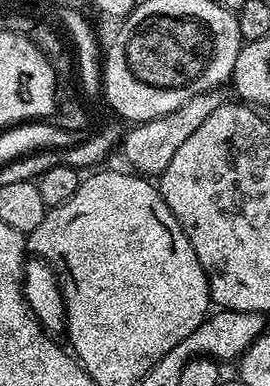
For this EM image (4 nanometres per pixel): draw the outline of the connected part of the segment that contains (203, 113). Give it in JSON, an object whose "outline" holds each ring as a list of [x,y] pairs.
{"outline":[[[211,91],[192,95],[192,99],[176,107],[176,111],[168,115],[160,115],[151,121],[139,121],[133,127],[127,128],[120,142],[122,157],[130,164],[127,166],[139,175],[162,174],[168,167],[168,163],[172,163],[172,155],[176,155],[176,150],[200,128],[200,123],[204,123],[204,119],[208,119],[212,111],[216,111],[224,104],[224,97],[220,94],[221,92]]]}

